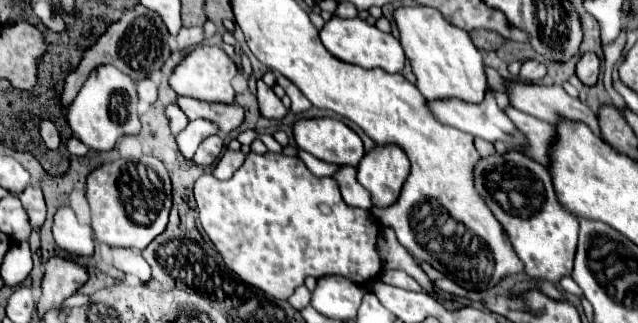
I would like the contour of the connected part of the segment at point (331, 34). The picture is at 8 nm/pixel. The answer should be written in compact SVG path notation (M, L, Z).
M333 16L329 22L325 22L319 36L321 36L323 46L335 58L339 58L339 60L343 60L347 64L357 64L357 66L367 68L367 70L369 68L381 68L385 72L401 72L401 68L405 64L405 54L403 54L401 42L393 34L385 34L377 26L367 24L361 18L345 20L345 18Z

